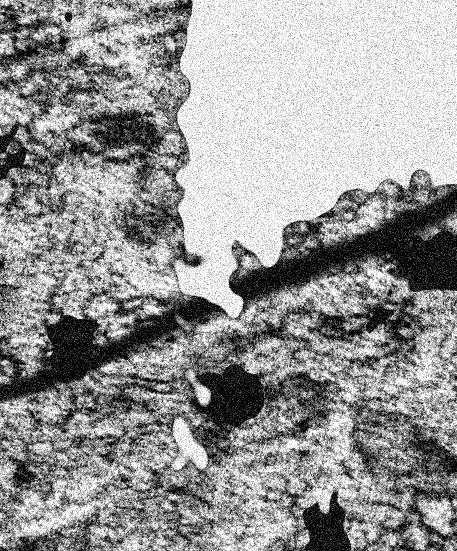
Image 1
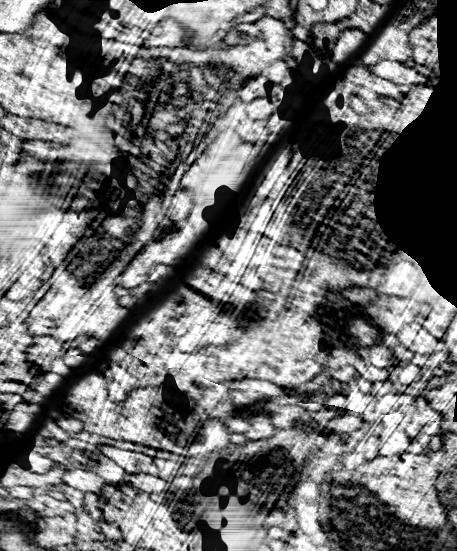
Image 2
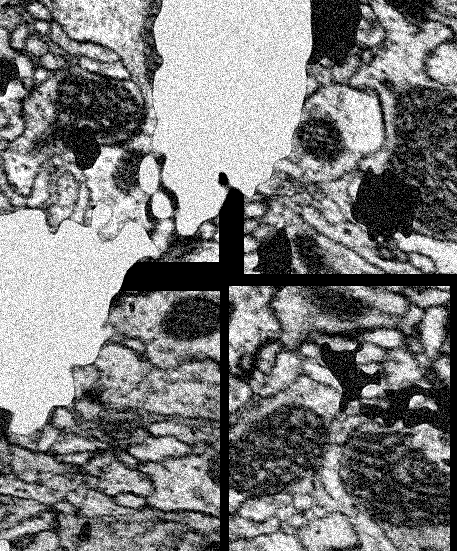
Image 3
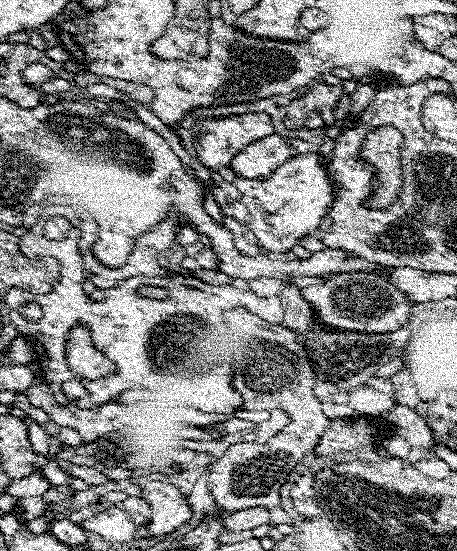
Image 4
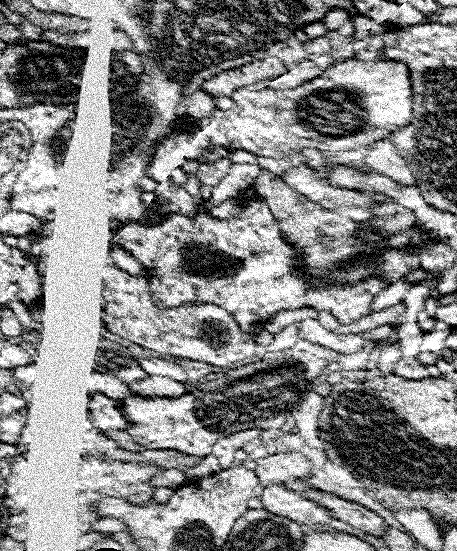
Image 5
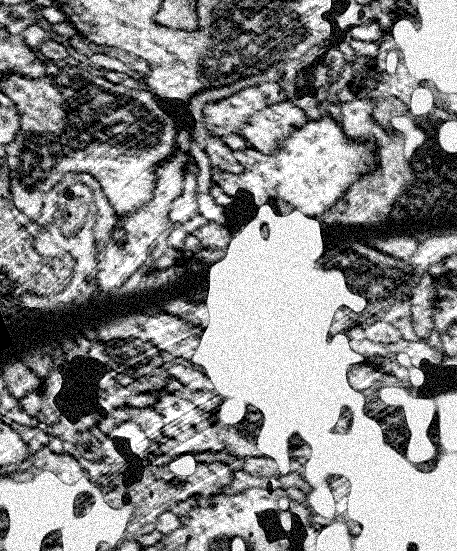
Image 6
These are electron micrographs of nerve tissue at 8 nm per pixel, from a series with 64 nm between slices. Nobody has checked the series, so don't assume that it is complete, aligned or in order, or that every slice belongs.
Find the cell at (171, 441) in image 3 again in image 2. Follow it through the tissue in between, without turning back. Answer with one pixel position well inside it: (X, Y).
(148, 483)

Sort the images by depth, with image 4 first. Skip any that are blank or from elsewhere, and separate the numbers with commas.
4, 6, 3, 5, 2, 1

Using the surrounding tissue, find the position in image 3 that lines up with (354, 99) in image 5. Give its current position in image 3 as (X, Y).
(341, 122)

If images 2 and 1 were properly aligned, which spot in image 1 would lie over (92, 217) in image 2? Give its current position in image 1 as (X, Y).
(138, 172)

